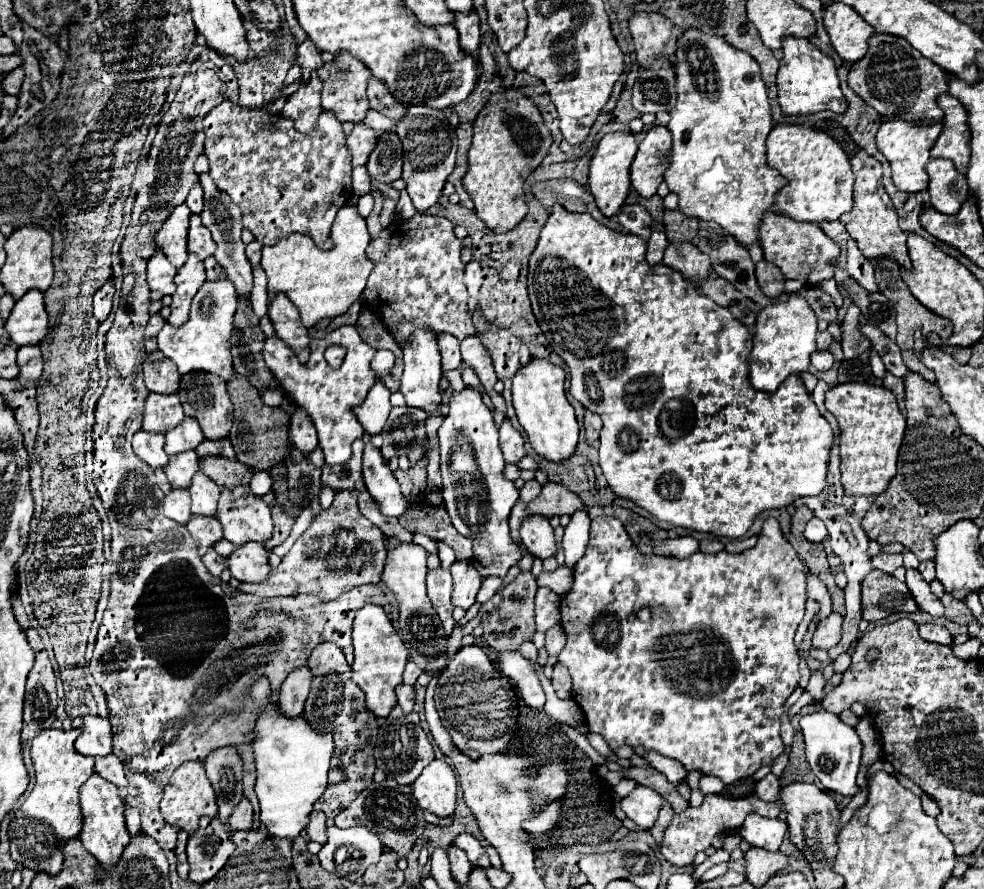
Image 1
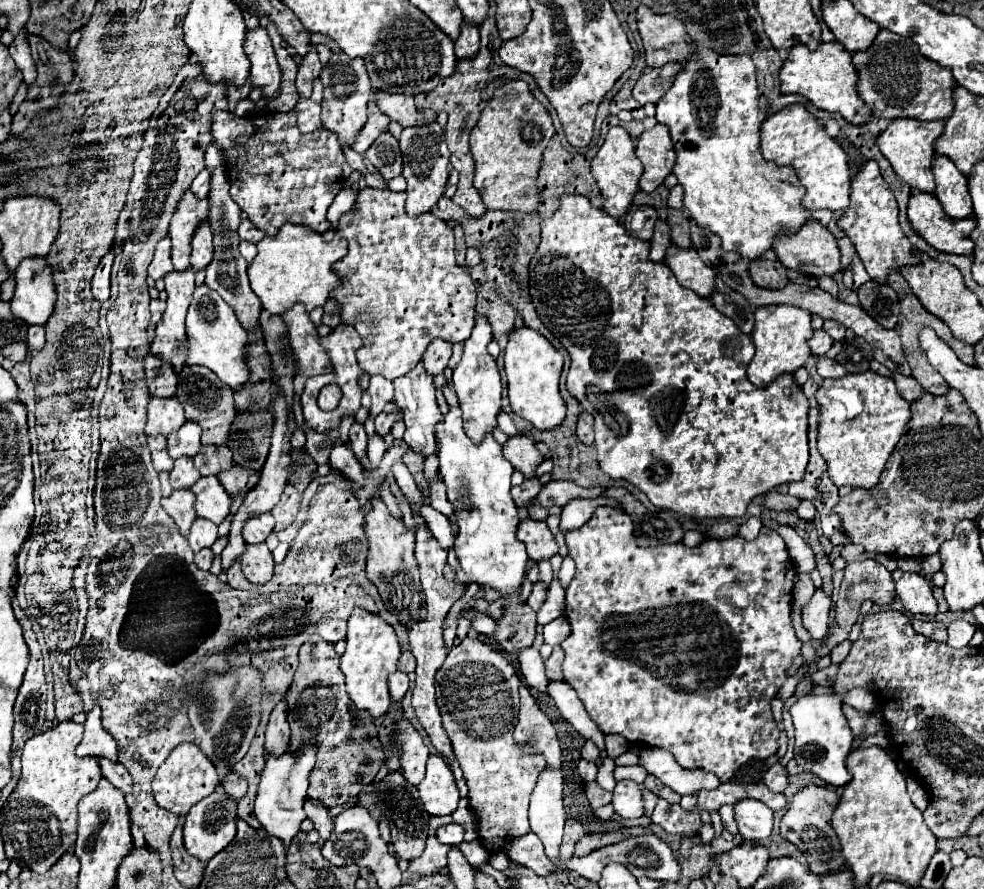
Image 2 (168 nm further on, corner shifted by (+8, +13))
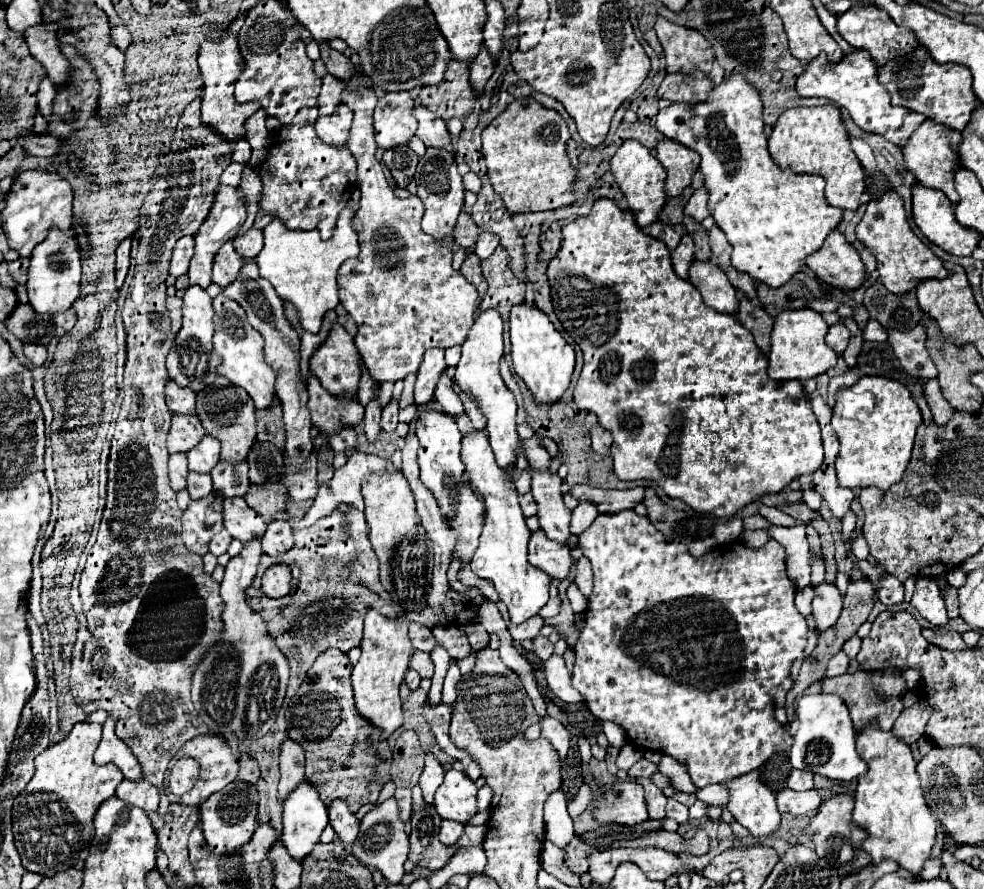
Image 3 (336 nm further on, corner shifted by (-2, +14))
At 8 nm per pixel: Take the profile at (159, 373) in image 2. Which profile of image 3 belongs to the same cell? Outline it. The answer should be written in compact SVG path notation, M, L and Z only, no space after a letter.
M173 380L165 386L165 398L167 406L175 414L193 414L195 412L195 392L191 388L177 386Z

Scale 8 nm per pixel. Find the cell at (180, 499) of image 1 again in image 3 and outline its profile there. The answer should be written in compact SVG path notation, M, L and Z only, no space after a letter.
M211 492L207 498L191 500L187 510L183 512L183 544L195 554L207 554L207 542L223 528L221 516L221 500L223 496Z

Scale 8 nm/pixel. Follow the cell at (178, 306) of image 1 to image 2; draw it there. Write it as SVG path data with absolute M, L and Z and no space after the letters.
M191 269L179 273L179 271L171 271L165 277L165 291L167 291L167 309L163 313L163 319L157 325L157 337L153 339L151 345L151 353L157 355L161 361L169 363L175 373L179 373L187 363L187 335L185 335L185 315L189 309L189 303L193 299L193 287L195 287L195 275Z

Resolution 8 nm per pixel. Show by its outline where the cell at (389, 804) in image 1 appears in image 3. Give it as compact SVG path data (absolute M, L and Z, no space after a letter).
M413 786L413 814L411 814L411 832L409 832L409 842L411 842L411 850L409 850L409 860L413 864L419 866L427 866L431 870L439 870L443 868L449 858L457 852L457 846L445 846L439 842L439 824L441 824L441 816L437 814L435 806L429 806L423 796L421 796L421 788Z

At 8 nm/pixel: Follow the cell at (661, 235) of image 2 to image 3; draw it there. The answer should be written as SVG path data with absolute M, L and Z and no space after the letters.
M683 234L679 246L675 250L671 250L671 262L673 262L675 274L679 274L681 278L687 278L691 260L693 260L693 240L687 234Z

